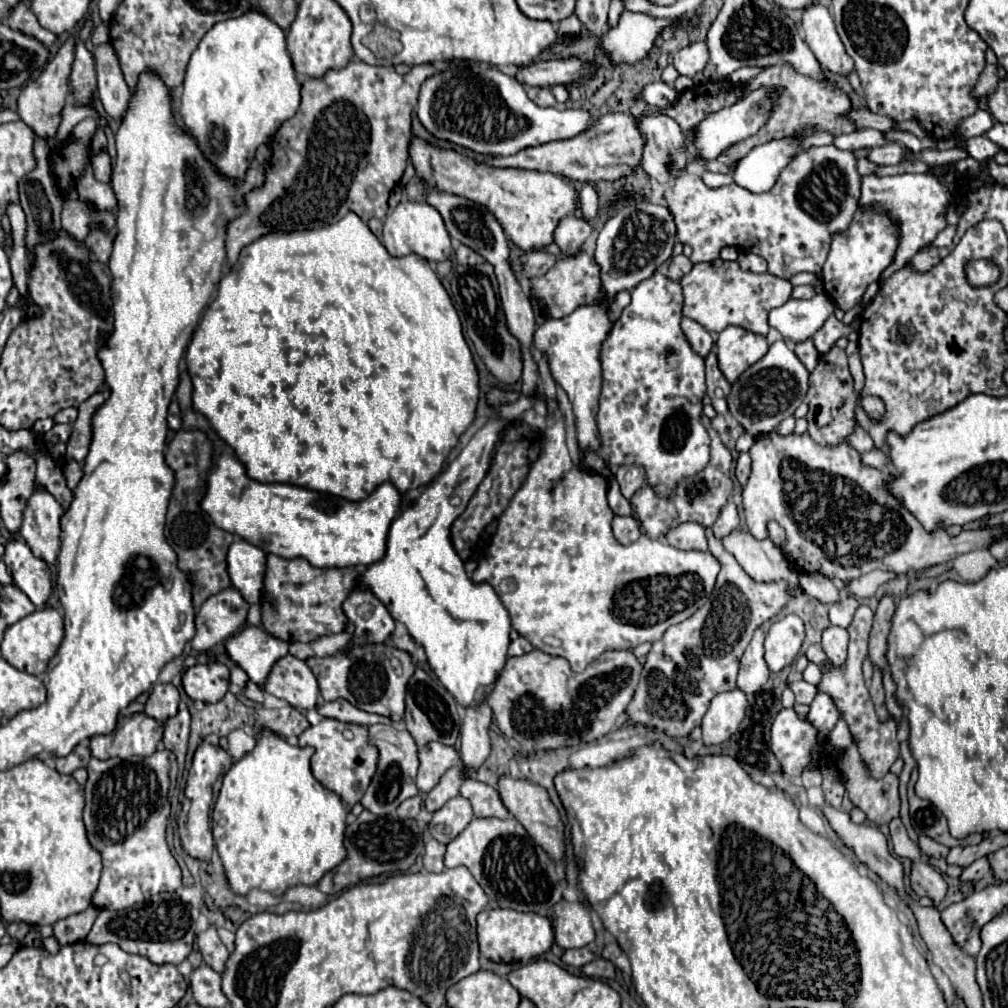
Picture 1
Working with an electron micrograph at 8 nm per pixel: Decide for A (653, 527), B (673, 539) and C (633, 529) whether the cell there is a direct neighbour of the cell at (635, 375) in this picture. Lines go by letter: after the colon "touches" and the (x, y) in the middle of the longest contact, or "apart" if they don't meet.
A: touches (692, 475)
B: apart
C: apart

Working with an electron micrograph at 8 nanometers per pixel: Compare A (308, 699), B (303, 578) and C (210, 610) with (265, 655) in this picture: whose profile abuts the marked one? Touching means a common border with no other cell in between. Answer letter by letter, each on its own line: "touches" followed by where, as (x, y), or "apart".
A: touches (271, 669)
B: touches (273, 635)
C: touches (233, 634)

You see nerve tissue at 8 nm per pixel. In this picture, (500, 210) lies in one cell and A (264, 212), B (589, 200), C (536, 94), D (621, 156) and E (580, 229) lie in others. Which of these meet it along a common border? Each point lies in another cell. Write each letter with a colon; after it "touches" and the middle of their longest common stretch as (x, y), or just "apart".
A: touches (407, 147)
B: touches (576, 201)
C: apart
D: touches (528, 169)
E: touches (557, 224)

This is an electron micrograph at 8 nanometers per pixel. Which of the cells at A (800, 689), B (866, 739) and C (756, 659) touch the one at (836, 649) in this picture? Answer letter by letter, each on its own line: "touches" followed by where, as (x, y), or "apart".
A: apart
B: touches (846, 651)
C: apart

